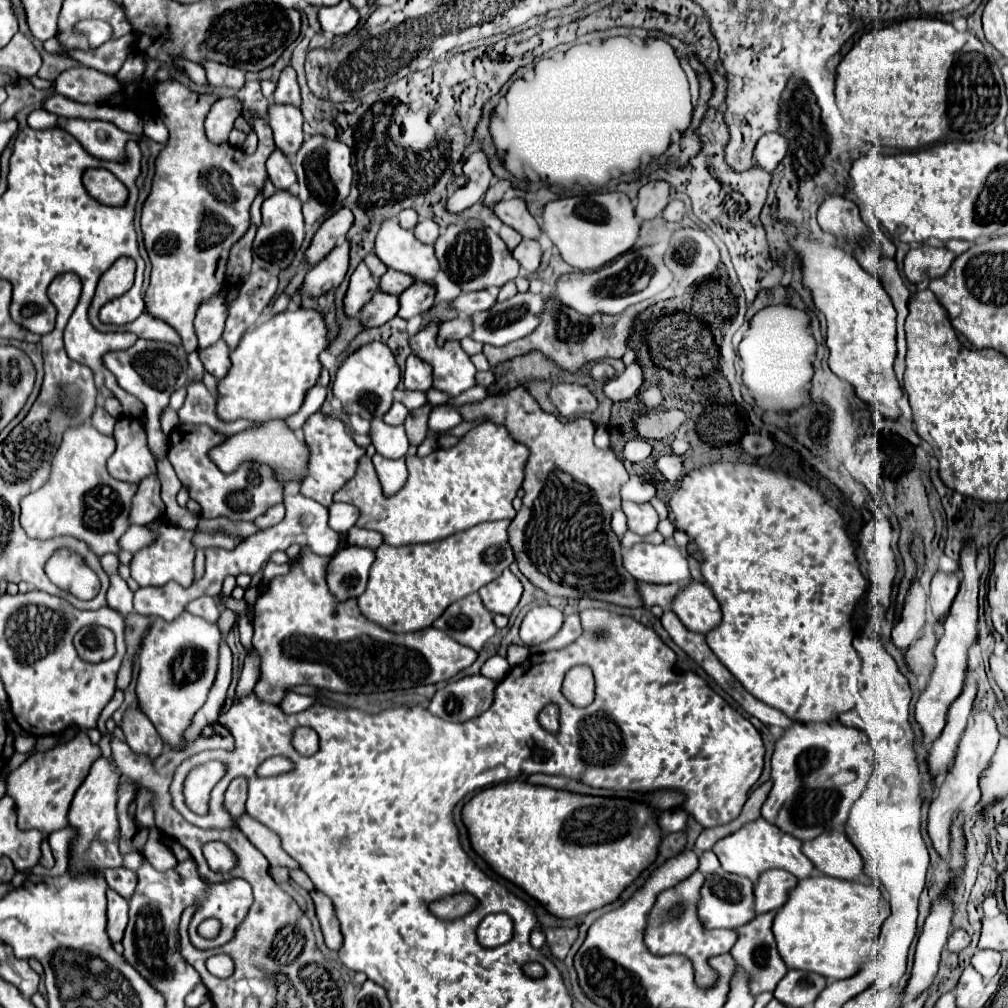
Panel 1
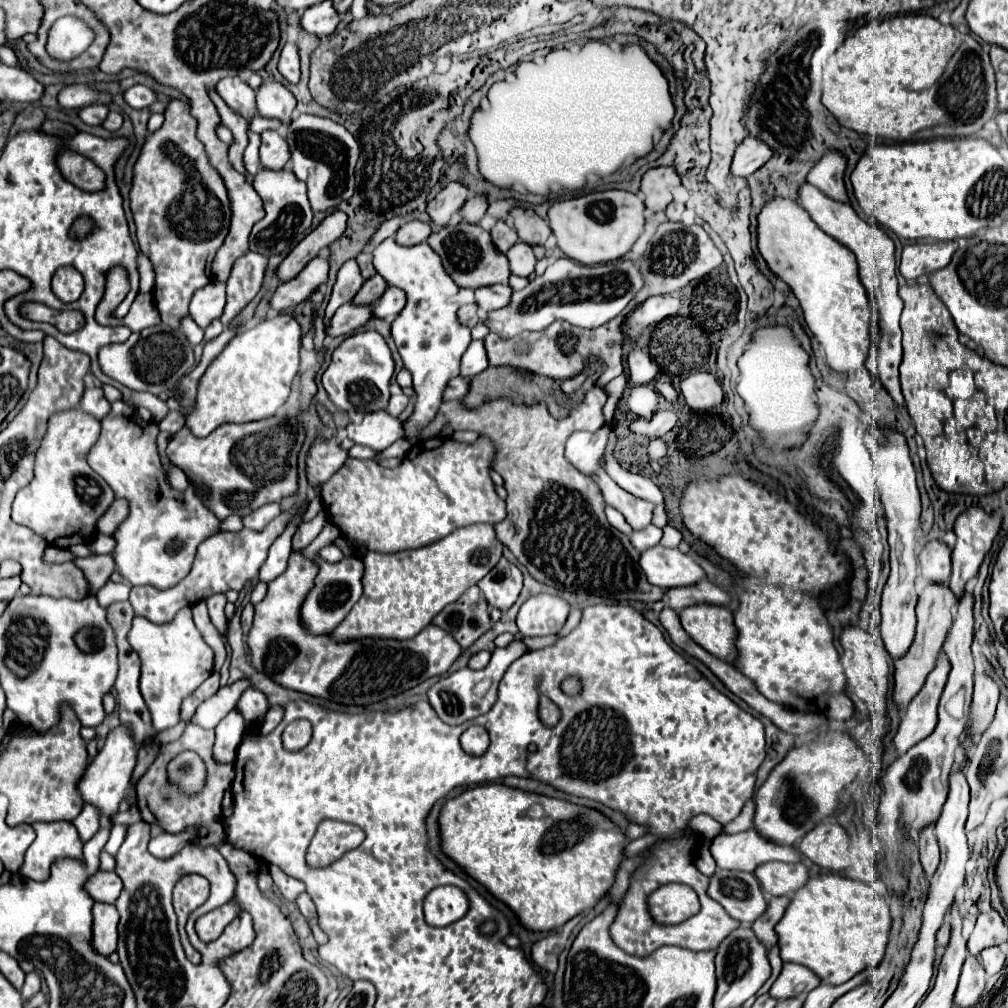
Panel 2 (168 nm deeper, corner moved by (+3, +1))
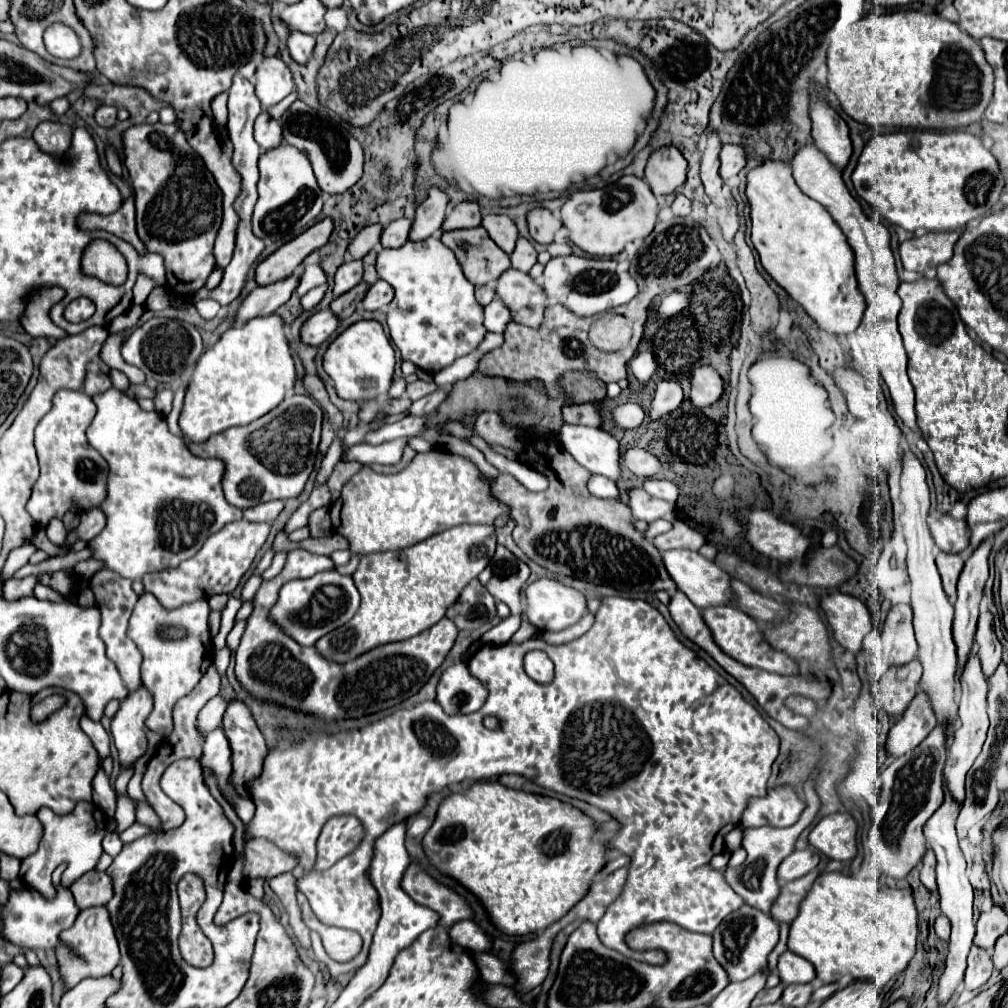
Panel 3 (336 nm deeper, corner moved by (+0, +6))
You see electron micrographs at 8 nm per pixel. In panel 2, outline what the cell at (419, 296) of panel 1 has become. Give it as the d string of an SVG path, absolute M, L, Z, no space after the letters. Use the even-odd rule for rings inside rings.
M389 286L385 290L385 294L377 300L375 304L375 316L393 322L397 318L397 312L401 312L401 308L405 308L405 292L401 292L399 288Z

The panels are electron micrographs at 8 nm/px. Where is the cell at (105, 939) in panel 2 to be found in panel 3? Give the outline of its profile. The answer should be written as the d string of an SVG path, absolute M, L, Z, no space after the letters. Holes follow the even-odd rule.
M90 907L80 911L74 925L60 933L60 945L56 947L56 961L64 989L76 987L86 977L106 977L112 973L112 969L120 963L120 949L106 907Z

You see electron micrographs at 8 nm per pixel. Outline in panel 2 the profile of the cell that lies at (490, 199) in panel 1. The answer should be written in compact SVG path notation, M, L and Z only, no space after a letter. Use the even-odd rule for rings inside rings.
M477 194L477 196L473 196L473 198L469 198L465 202L465 206L461 208L461 212L463 212L463 216L465 216L467 222L477 224L483 218L483 214L487 212L487 206L489 206L487 196L485 194Z

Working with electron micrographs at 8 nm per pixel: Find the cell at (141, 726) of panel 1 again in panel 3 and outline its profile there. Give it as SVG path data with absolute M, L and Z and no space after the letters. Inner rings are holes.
M100 569L96 571L92 577L90 577L90 589L94 593L94 601L96 601L96 607L100 609L102 613L102 627L100 627L100 637L104 639L106 643L106 649L108 649L108 657L116 663L128 691L134 691L142 685L142 679L140 679L140 665L142 665L142 653L140 649L136 647L136 643L132 643L132 639L128 639L126 635L126 629L128 629L128 619L132 615L132 609L138 601L138 595L134 593L132 589L132 579L124 579L120 575L116 575L114 571L108 571L108 569Z

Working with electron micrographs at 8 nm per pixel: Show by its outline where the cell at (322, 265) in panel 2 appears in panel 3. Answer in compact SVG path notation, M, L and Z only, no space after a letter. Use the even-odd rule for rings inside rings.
M298 269L296 275L284 279L284 281L278 281L278 283L272 283L268 287L256 287L252 289L240 309L236 311L236 317L234 321L250 321L254 317L262 317L262 315L272 315L280 305L284 305L290 295L296 291L298 287L298 275L300 275L302 269Z

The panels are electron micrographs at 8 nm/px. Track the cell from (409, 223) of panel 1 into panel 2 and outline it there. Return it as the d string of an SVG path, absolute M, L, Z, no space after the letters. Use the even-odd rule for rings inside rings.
M395 216L395 218L391 218L391 220L383 222L371 240L373 240L375 244L379 244L379 242L383 242L385 238L389 238L389 236L395 236L399 226L401 226L401 218L397 218L397 216Z

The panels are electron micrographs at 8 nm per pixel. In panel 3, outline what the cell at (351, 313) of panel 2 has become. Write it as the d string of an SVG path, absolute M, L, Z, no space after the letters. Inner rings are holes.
M314 311L300 327L300 341L304 345L314 345L318 347L320 343L324 343L338 327L338 319L336 315L332 315L330 311Z

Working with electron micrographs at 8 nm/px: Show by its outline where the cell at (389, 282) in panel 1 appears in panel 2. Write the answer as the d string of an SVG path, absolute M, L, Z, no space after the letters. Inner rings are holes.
M375 274L373 278L369 278L369 280L361 286L361 290L359 290L357 296L353 298L353 302L355 302L355 304L375 304L375 302L381 298L381 292L385 292L385 286L389 286L389 284L385 284L383 276Z

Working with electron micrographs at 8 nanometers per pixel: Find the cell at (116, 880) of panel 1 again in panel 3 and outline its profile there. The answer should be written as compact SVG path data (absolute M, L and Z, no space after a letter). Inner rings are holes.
M88 871L70 885L78 909L106 905L112 899L112 879L102 871Z

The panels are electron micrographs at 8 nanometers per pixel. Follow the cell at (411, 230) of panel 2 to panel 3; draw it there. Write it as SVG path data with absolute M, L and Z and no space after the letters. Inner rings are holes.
M396 219L388 227L384 227L380 235L382 247L400 247L408 241L408 231L410 231L412 221L410 219Z

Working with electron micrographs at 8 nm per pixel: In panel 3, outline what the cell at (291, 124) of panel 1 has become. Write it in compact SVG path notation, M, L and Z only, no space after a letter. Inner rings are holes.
M264 55L256 69L256 95L262 107L268 109L280 103L294 91L294 81L288 65L280 57Z

